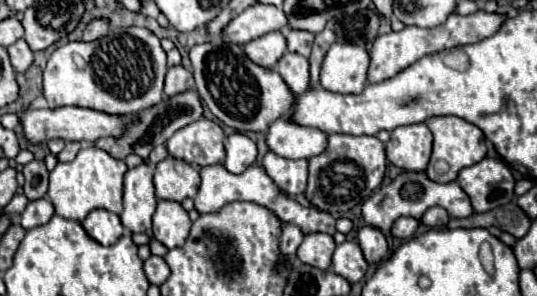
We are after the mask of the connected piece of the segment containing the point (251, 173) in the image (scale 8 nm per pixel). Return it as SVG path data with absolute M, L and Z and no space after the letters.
M222 164L202 166L200 168L200 178L202 178L202 184L200 184L200 190L198 190L196 198L194 198L196 210L200 214L218 212L218 208L222 208L224 204L234 202L234 200L250 200L250 202L256 202L256 204L266 204L272 212L276 212L276 216L282 222L296 224L304 234L310 234L310 232L328 232L328 234L334 234L336 232L336 226L334 226L336 220L328 212L322 212L318 208L304 208L304 206L300 206L296 200L292 200L286 194L282 194L278 190L278 186L270 180L270 176L264 172L264 168L260 168L256 164L250 166L250 168L246 168L242 174L232 174Z

